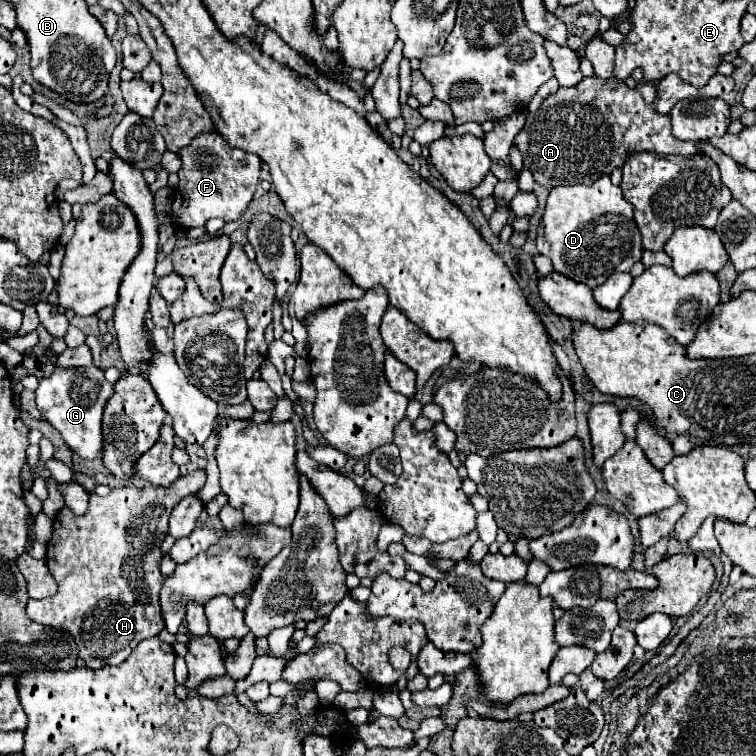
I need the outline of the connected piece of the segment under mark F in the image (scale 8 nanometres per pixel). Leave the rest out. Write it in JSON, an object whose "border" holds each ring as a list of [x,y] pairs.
{"border":[[[207,132],[207,136],[197,136],[183,152],[179,152],[183,162],[179,174],[177,192],[173,192],[171,216],[177,228],[189,230],[205,226],[211,218],[223,218],[225,222],[237,220],[249,206],[255,188],[259,184],[261,160],[257,154],[249,154],[239,148],[231,148],[221,134]]]}

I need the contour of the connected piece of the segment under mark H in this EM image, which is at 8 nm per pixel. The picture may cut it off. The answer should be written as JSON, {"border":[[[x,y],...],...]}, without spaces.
{"border":[[[195,470],[177,478],[167,488],[137,490],[123,486],[111,490],[105,498],[91,494],[89,508],[81,516],[75,516],[69,508],[61,508],[53,520],[53,536],[47,542],[47,568],[57,582],[57,594],[40,600],[30,598],[27,614],[31,620],[71,632],[79,646],[79,658],[93,670],[121,664],[141,640],[157,636],[165,628],[159,608],[159,592],[163,586],[163,576],[159,572],[163,558],[159,552],[159,540],[167,536],[167,522],[173,506],[185,496],[201,490],[205,480],[205,470]]]}

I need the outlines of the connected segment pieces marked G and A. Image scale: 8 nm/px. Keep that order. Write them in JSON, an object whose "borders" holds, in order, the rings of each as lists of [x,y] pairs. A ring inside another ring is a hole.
{"borders":[[[[55,368],[49,378],[41,378],[37,386],[37,408],[41,416],[61,432],[65,444],[79,454],[83,460],[93,460],[103,450],[101,416],[107,400],[111,398],[113,386],[103,378],[103,370],[89,368]]],[[[583,78],[577,86],[559,88],[549,94],[541,108],[527,116],[523,130],[515,138],[515,146],[523,156],[523,164],[533,172],[535,182],[547,190],[555,186],[585,184],[591,186],[601,176],[609,176],[615,168],[623,168],[629,154],[699,154],[699,142],[681,142],[671,136],[669,116],[659,116],[651,108],[655,100],[655,84],[643,82],[629,88],[621,80]]]]}

